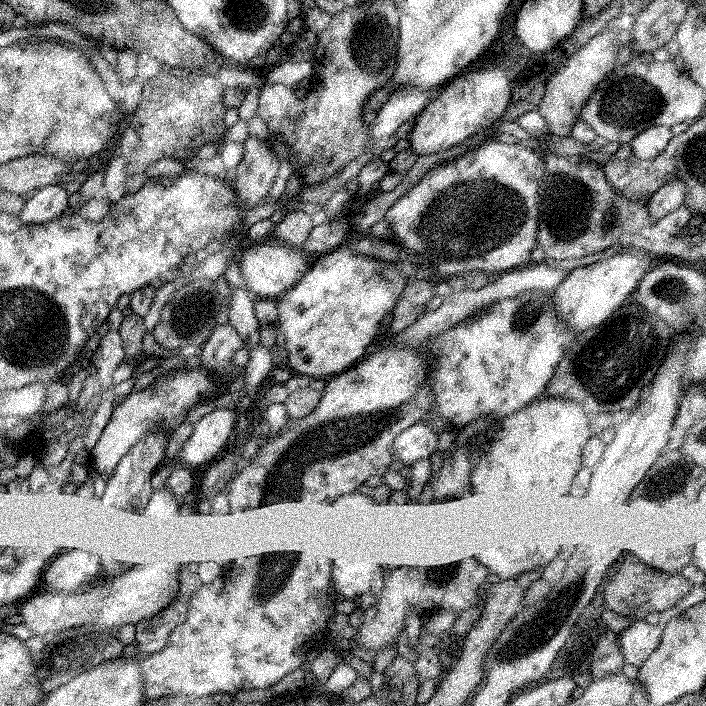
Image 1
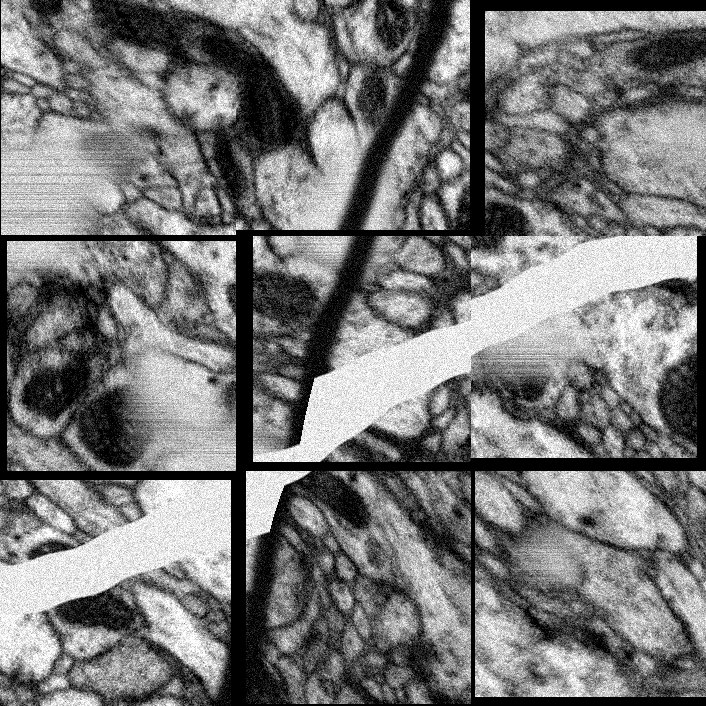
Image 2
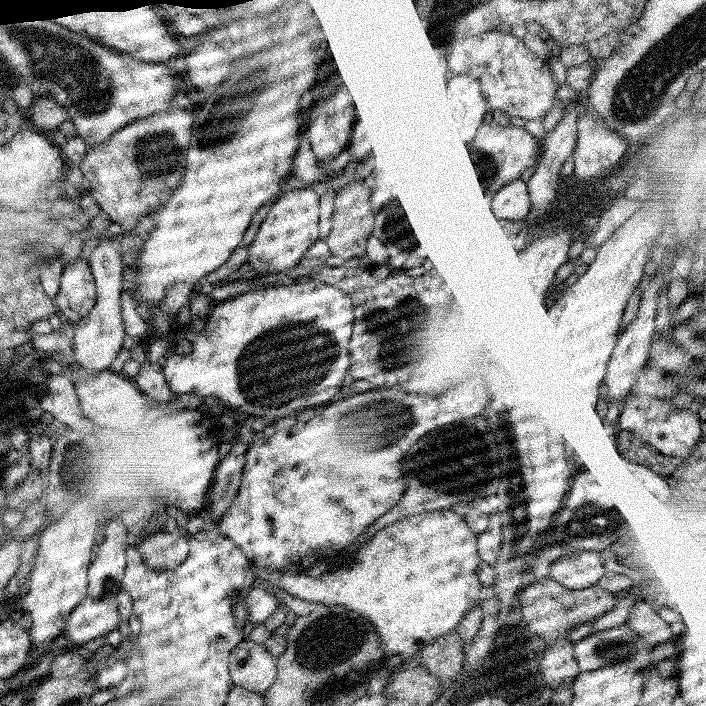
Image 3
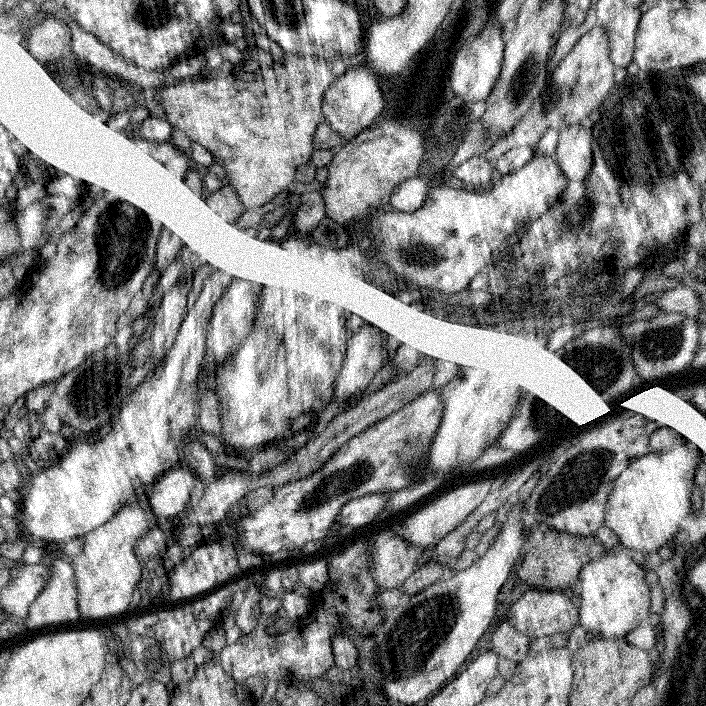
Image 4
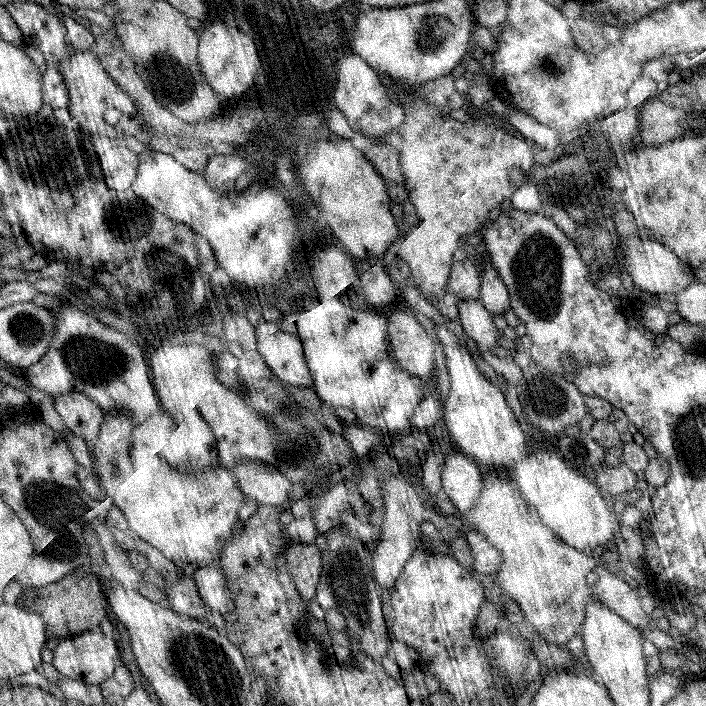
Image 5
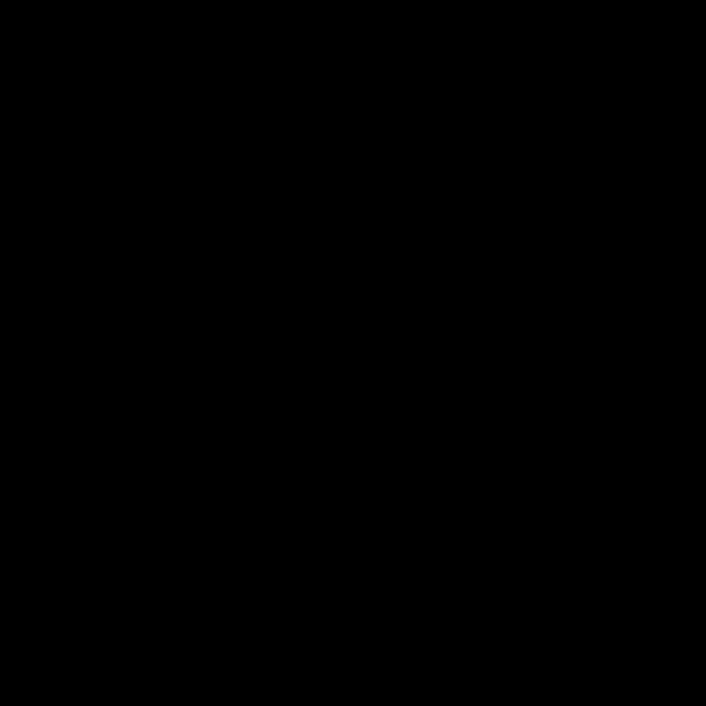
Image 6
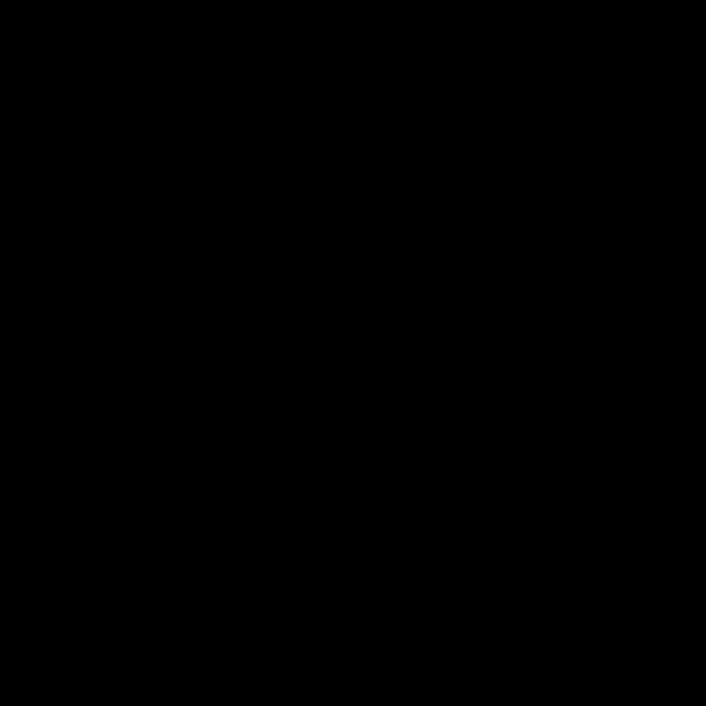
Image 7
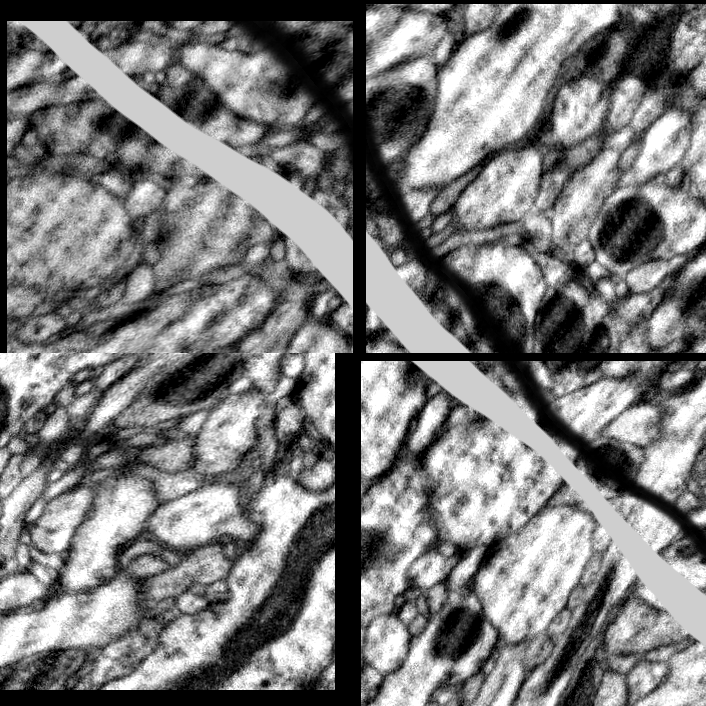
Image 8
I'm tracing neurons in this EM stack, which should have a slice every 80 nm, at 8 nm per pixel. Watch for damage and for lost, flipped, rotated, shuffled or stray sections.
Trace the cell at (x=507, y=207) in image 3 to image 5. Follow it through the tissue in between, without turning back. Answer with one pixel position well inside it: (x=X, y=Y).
(x=118, y=167)

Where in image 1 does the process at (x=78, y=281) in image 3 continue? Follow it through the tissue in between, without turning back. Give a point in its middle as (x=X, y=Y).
(x=254, y=176)

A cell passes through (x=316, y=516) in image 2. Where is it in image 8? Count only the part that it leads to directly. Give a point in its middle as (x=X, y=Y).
(x=432, y=568)

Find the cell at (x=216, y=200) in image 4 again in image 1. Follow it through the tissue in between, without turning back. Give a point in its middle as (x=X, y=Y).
(x=296, y=228)

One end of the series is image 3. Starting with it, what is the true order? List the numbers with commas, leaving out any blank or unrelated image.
3, 8, 1, 2, 4, 5

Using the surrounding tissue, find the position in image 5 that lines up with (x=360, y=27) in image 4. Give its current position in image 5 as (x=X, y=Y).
(x=363, y=26)

